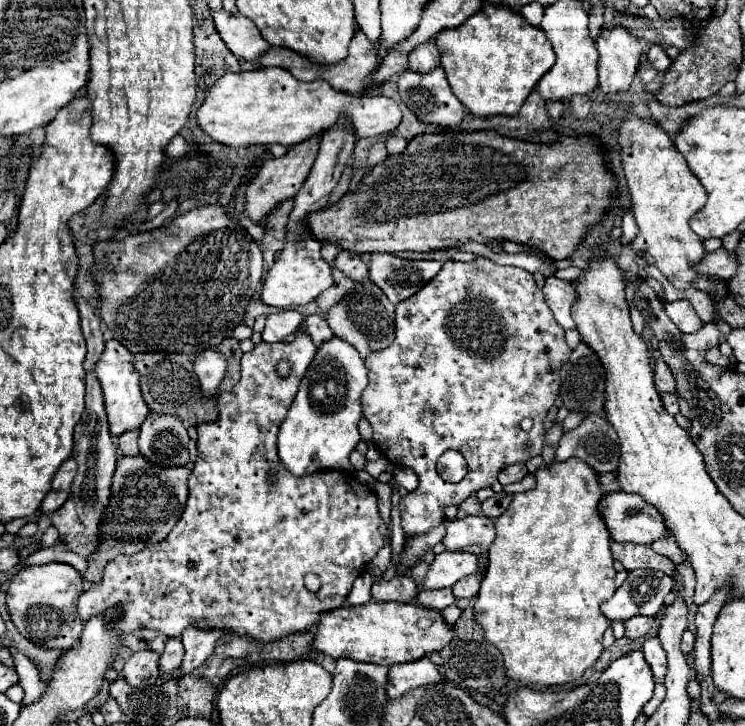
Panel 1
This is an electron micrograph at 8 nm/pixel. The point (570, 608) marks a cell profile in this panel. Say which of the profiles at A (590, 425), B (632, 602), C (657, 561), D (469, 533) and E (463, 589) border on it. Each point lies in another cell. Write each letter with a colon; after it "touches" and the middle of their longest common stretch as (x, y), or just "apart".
A: touches (579, 459)
B: touches (602, 603)
C: touches (610, 551)
D: touches (495, 535)
E: touches (479, 586)

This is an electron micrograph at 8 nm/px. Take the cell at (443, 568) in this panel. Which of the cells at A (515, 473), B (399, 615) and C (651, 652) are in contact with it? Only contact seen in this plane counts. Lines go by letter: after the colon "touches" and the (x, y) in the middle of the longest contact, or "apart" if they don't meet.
A: apart
B: apart
C: apart

